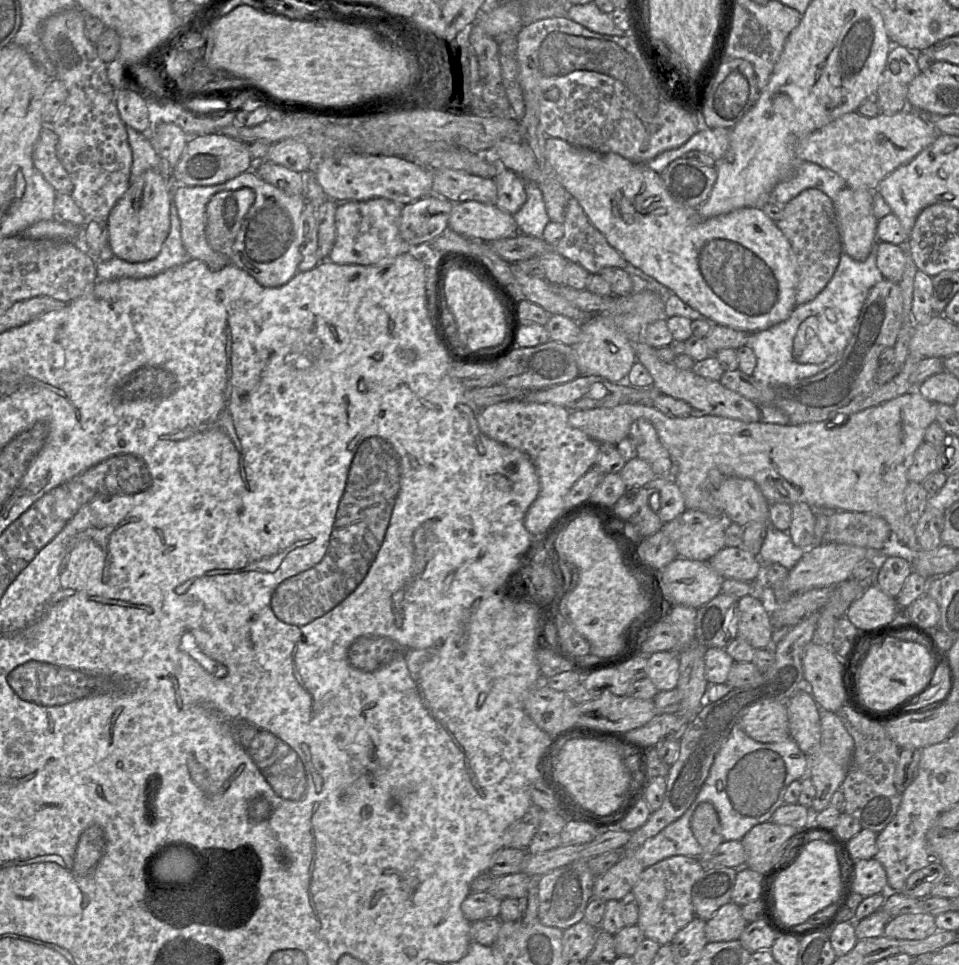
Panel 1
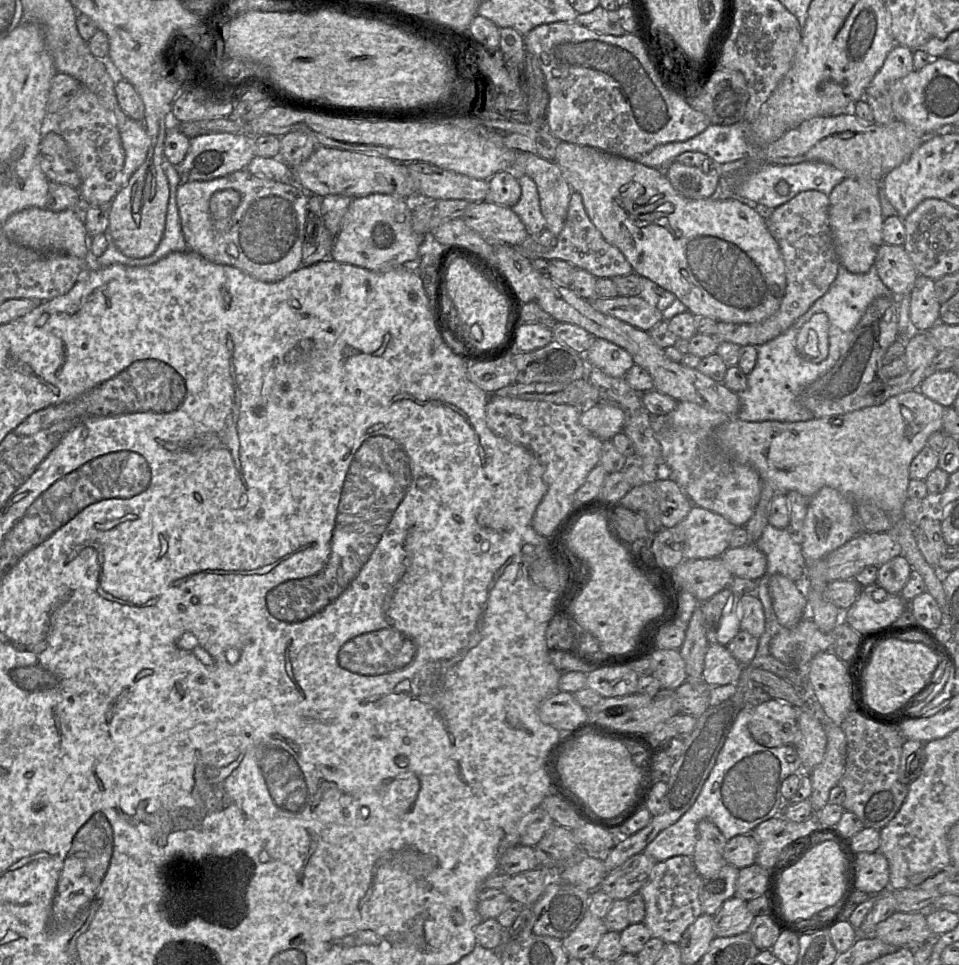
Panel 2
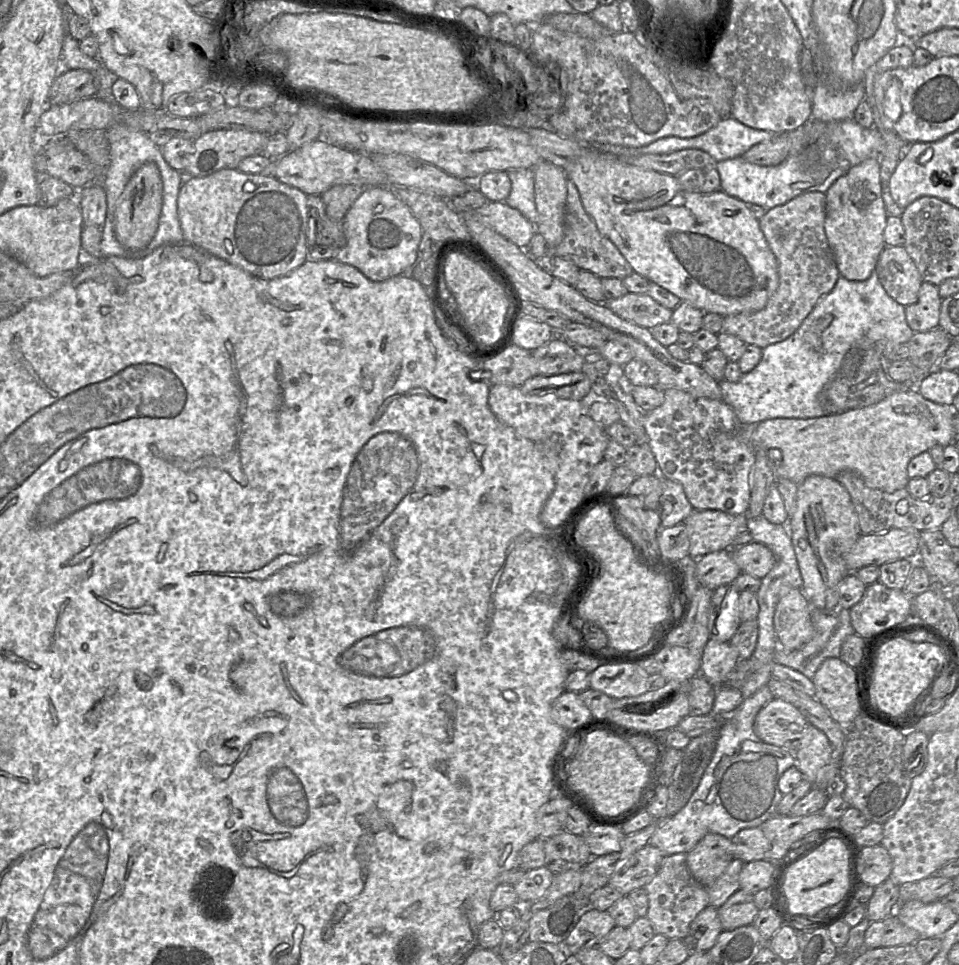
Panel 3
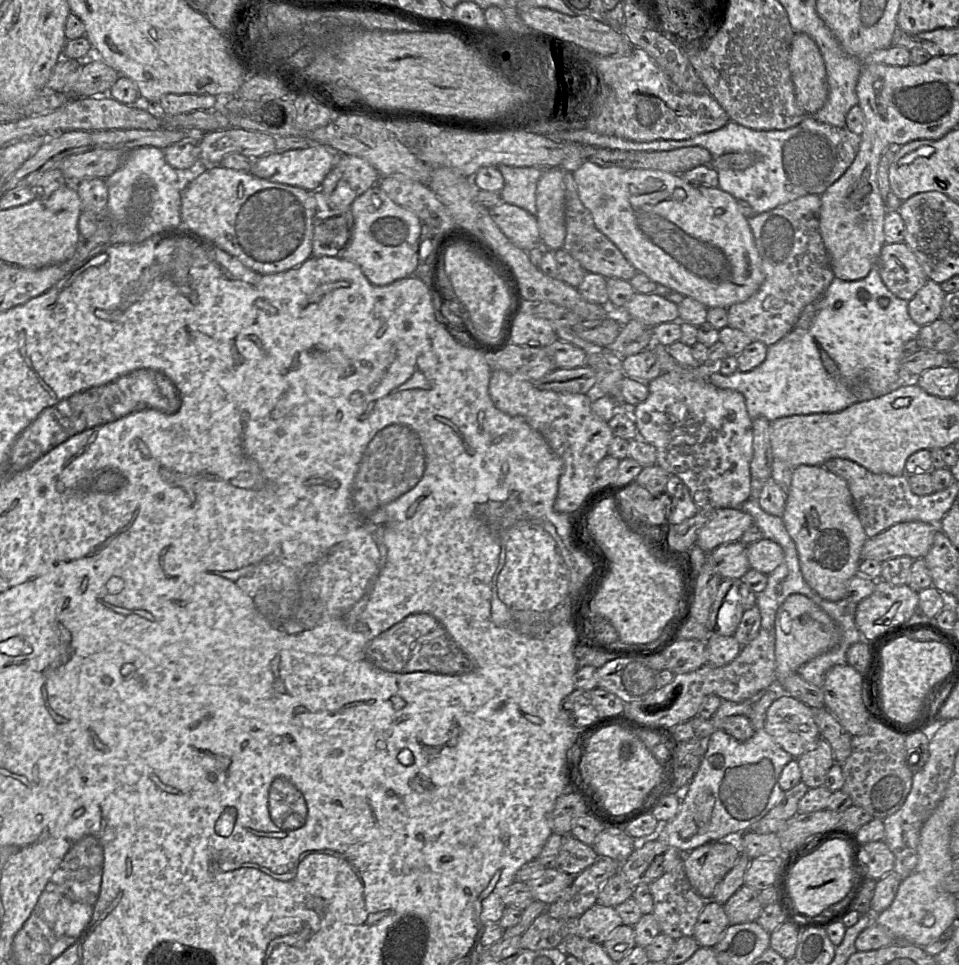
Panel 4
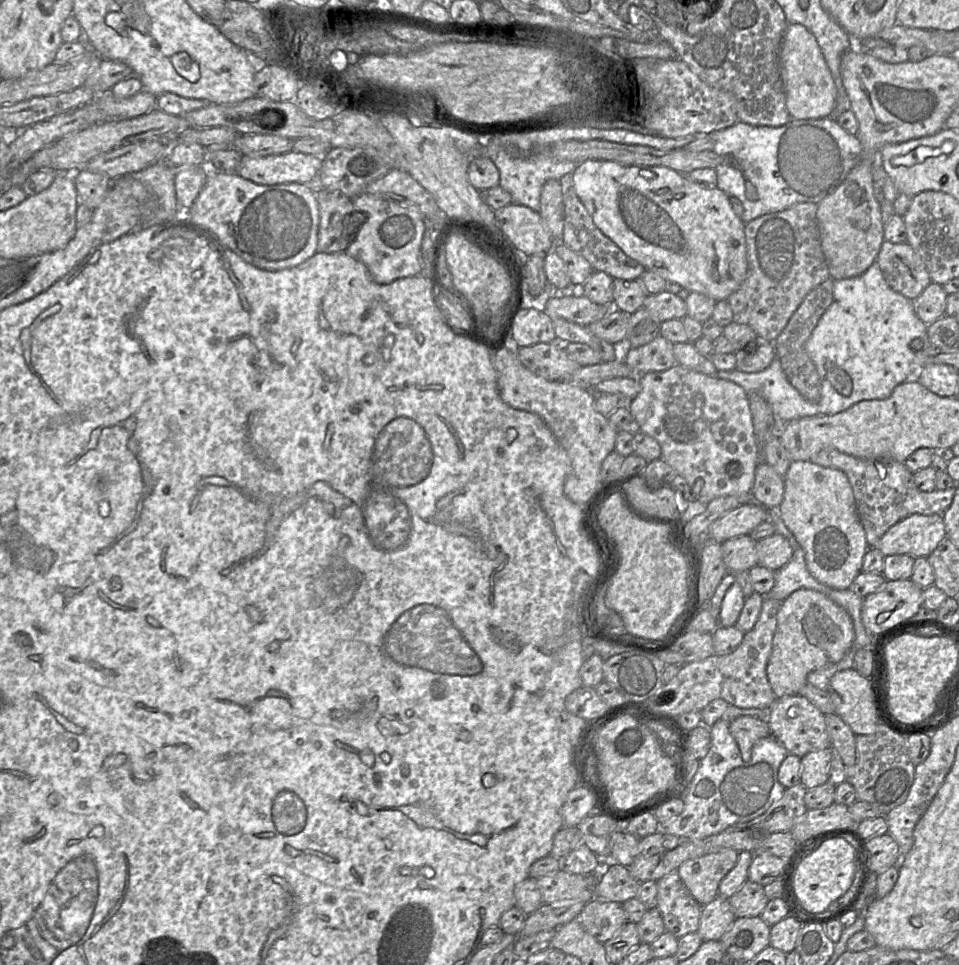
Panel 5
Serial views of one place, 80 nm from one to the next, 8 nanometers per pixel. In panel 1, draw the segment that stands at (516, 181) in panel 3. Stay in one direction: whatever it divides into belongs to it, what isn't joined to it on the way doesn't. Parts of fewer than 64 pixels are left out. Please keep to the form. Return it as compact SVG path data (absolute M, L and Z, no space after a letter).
M524 180L526 201L513 217L518 231L526 236L542 238L549 217L546 212L542 192L533 181Z

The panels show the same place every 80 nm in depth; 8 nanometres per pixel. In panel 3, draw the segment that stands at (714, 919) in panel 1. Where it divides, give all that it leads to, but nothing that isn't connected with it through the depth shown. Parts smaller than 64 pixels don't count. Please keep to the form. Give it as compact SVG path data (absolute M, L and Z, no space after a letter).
M742 889L731 895L717 910L722 931L753 924L759 911L754 903L754 895Z

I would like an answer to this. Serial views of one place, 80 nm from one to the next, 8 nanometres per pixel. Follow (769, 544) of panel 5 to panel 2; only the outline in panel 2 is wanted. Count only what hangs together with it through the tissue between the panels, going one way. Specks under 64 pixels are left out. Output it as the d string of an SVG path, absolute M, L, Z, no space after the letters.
M749 543L739 548L728 548L721 556L732 575L759 581L765 577L767 569L766 556Z

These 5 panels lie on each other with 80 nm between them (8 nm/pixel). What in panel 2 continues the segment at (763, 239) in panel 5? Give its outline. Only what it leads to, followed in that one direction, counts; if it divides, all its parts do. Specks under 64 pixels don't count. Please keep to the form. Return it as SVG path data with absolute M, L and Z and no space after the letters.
M809 190L797 194L775 208L766 219L766 225L777 241L785 262L786 289L780 307L776 313L761 322L717 322L714 337L718 341L758 347L774 339L805 314L827 292L837 276L840 263L829 224L829 198L825 193Z

